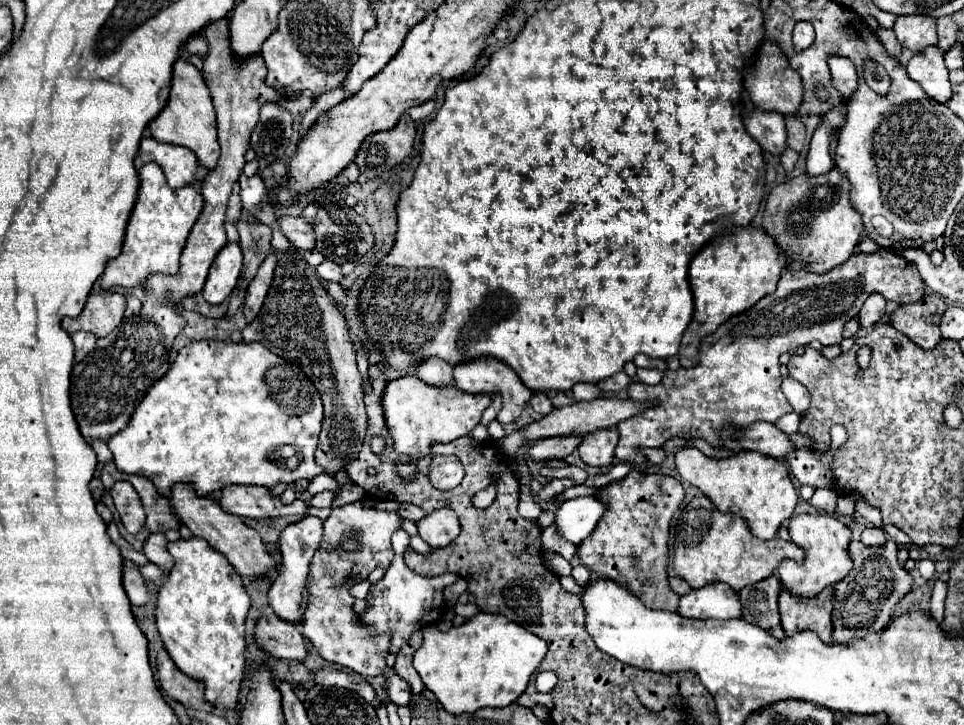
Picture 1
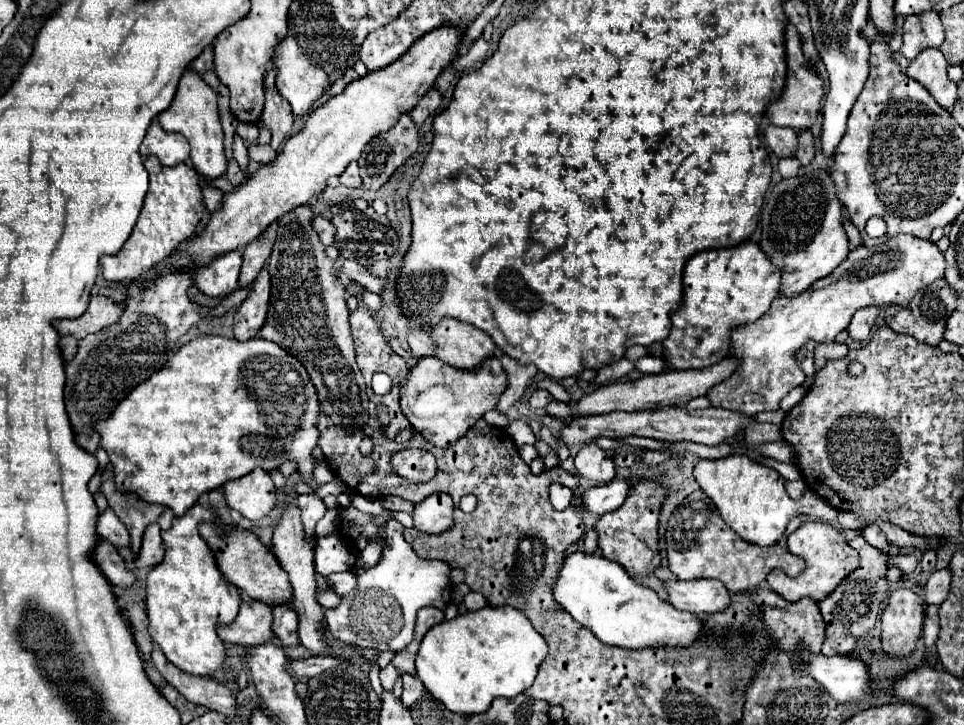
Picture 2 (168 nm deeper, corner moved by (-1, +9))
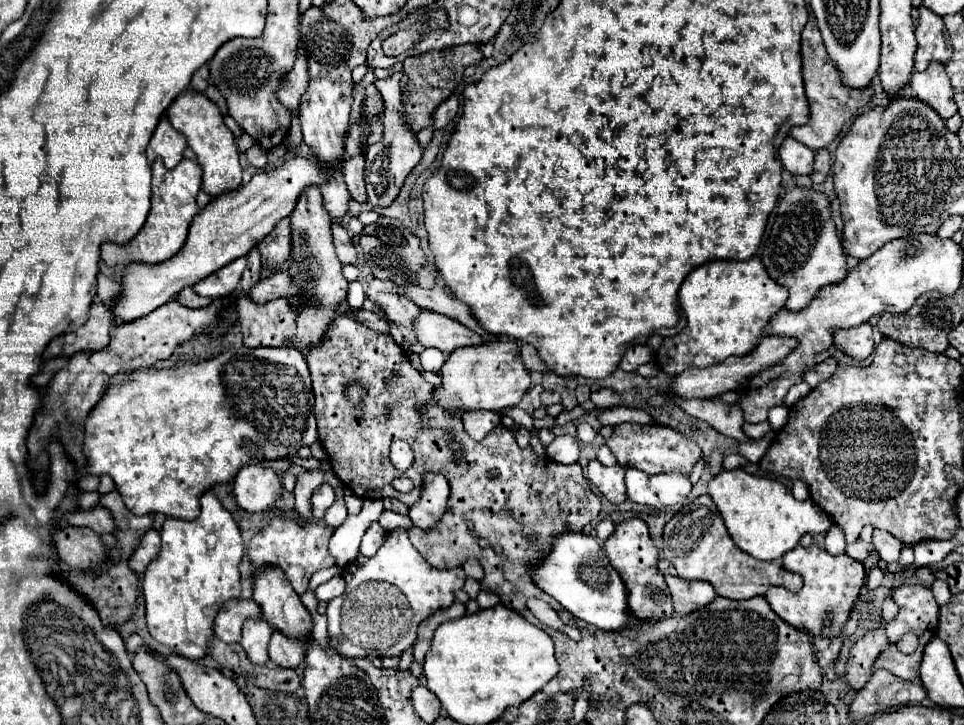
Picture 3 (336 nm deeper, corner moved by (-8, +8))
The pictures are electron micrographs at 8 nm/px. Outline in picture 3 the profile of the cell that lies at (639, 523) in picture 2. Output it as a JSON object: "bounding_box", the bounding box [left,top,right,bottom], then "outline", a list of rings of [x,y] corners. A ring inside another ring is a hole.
{"bounding_box":[605,516,673,620],"outline":[[[633,516],[621,524],[615,526],[615,532],[605,542],[605,554],[611,562],[611,566],[619,572],[619,576],[625,580],[627,598],[629,598],[629,610],[639,620],[663,620],[673,616],[673,604],[671,594],[667,590],[665,578],[657,568],[659,562],[659,550],[653,544],[649,536],[649,526],[643,518]]]}

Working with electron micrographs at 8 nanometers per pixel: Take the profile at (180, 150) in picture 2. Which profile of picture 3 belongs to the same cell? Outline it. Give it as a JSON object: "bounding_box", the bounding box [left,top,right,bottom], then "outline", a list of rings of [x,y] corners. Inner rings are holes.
{"bounding_box":[147,116,187,168],"outline":[[[163,116],[147,146],[147,158],[149,158],[149,162],[161,158],[167,168],[173,168],[181,162],[185,148],[187,148],[185,136],[169,124],[167,116]]]}

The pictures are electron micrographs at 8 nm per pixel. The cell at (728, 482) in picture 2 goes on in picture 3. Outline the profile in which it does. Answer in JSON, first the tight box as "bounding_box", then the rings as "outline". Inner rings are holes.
{"bounding_box":[709,468,833,560],"outline":[[[743,468],[723,470],[709,482],[709,496],[717,504],[733,542],[759,560],[779,560],[799,544],[805,532],[827,532],[833,520],[815,508],[813,500],[795,500],[791,490],[769,478],[759,478]]]}

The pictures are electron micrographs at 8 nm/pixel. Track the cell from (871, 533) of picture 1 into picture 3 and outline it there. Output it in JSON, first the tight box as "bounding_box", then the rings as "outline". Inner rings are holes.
{"bounding_box":[873,530,903,564],"outline":[[[875,530],[873,532],[873,546],[879,550],[881,560],[885,560],[887,564],[893,564],[899,560],[899,552],[903,548],[903,544],[889,532],[885,530]]]}

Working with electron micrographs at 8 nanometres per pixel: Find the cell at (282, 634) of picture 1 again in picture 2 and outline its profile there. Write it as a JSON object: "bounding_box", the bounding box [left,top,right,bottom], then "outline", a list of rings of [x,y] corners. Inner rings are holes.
{"bounding_box":[218,601,274,647],"outline":[[[248,601],[240,605],[240,611],[230,625],[218,627],[218,635],[224,643],[238,643],[244,647],[260,645],[274,639],[270,623],[272,609],[260,601]]]}

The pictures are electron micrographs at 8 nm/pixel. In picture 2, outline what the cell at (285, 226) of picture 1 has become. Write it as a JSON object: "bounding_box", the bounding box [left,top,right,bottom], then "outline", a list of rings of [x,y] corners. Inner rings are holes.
{"bounding_box":[314,215,336,247],"outline":[[[316,215],[314,217],[314,229],[318,231],[318,235],[320,235],[320,239],[322,239],[322,243],[326,247],[334,243],[334,239],[336,239],[336,227],[332,225],[330,219],[326,219],[322,215]]]}

